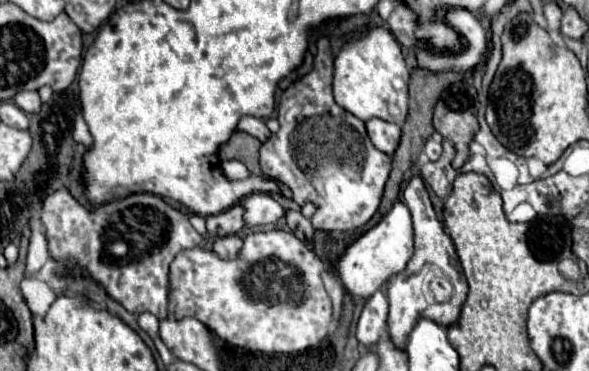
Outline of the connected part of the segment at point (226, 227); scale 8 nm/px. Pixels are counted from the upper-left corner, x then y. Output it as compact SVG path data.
M238 202L226 212L206 216L206 226L210 234L236 234L244 228L244 206Z

